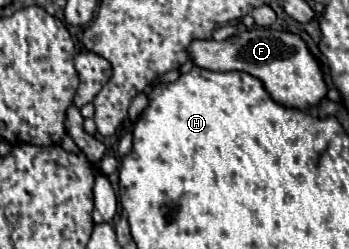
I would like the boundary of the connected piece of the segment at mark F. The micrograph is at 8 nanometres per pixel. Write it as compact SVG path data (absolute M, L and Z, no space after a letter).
M258 29L244 31L226 41L192 41L190 57L202 69L244 71L258 77L264 83L266 91L272 95L272 99L286 107L306 109L310 105L318 105L320 99L326 97L326 83L322 79L318 61L312 57L306 43L298 35L286 31Z

